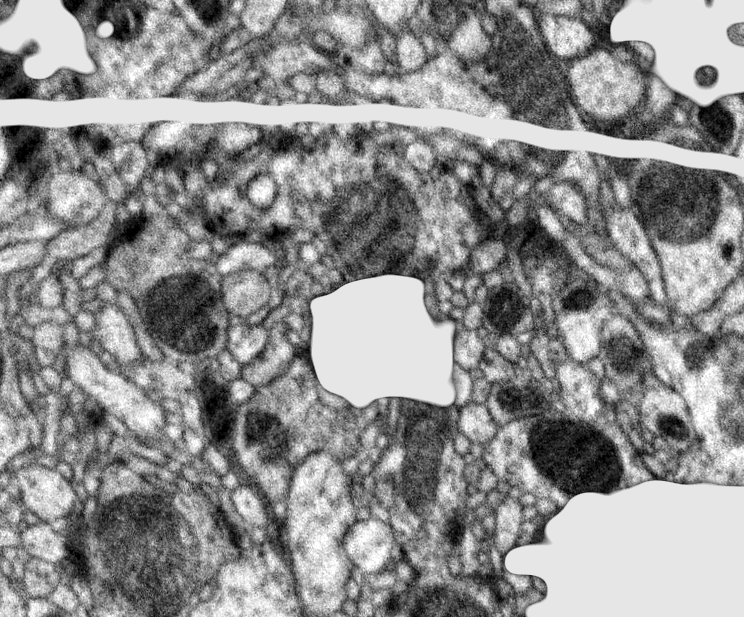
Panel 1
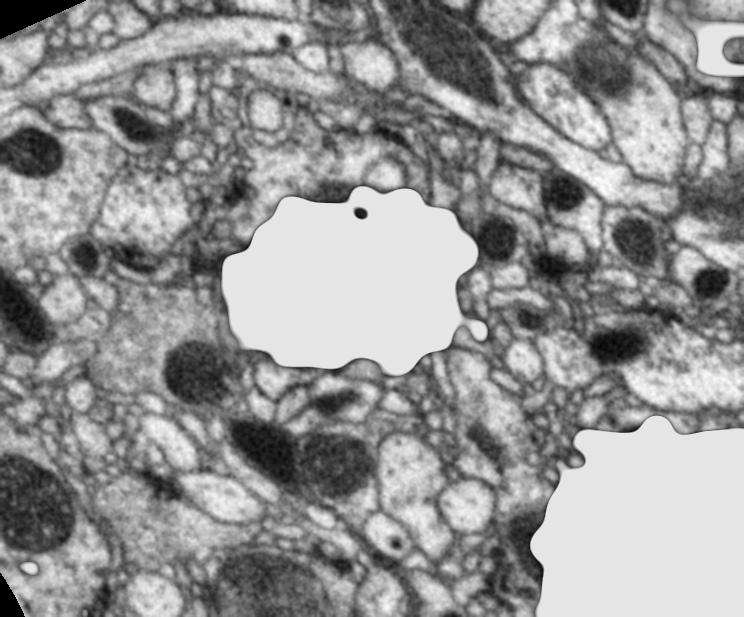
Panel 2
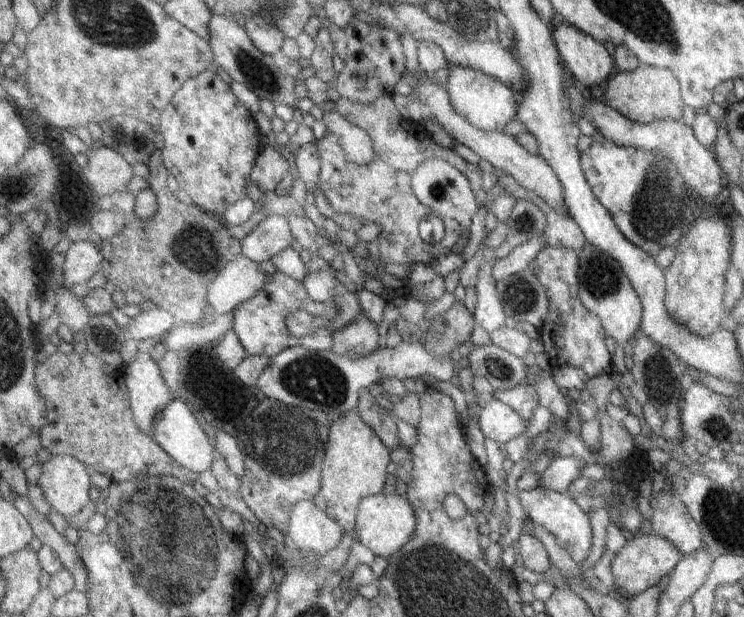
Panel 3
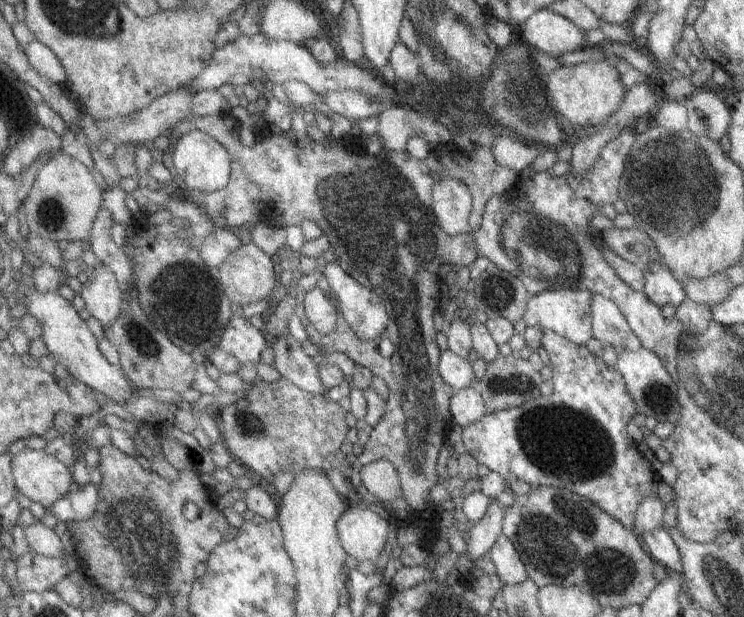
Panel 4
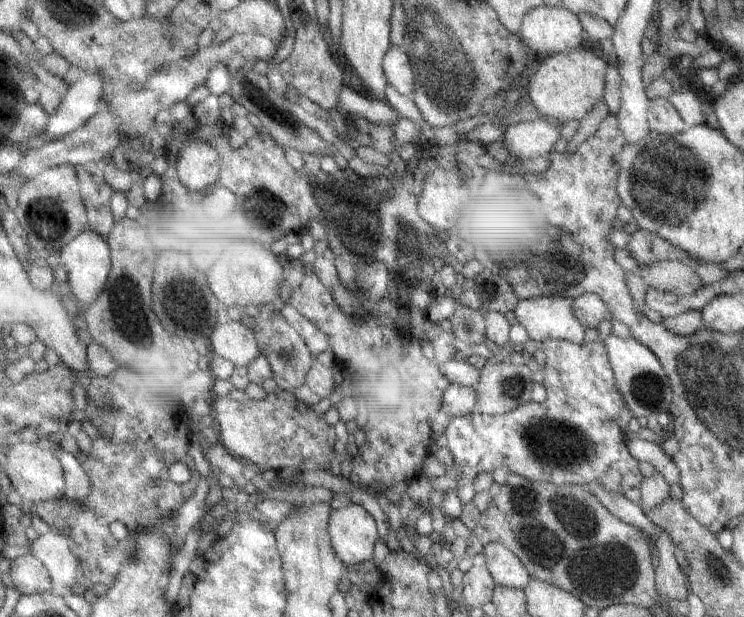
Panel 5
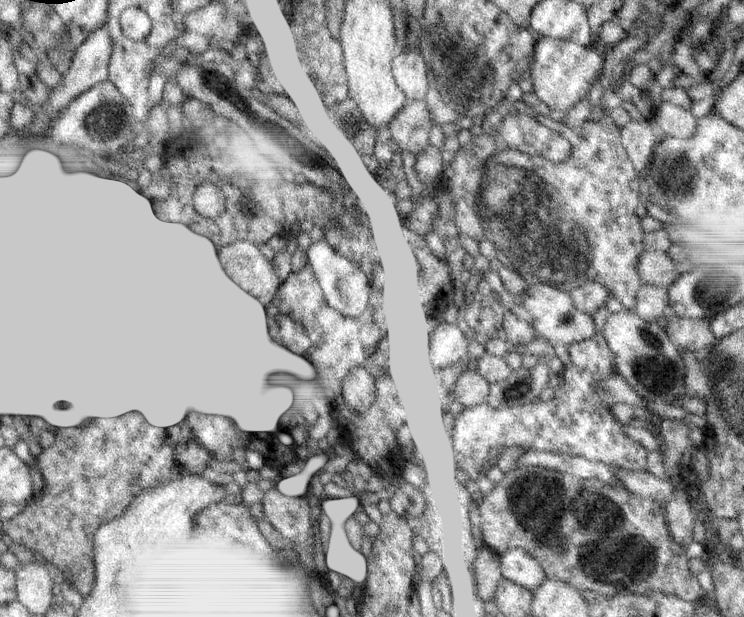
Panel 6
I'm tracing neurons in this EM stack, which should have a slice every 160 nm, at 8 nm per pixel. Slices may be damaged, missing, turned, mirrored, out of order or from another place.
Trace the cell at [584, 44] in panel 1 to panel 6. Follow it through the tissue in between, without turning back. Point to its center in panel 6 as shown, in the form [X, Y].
[563, 17]

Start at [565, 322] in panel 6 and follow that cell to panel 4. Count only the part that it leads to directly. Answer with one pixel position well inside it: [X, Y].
[568, 312]

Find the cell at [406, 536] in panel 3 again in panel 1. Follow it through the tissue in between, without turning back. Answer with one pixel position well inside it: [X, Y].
[370, 544]

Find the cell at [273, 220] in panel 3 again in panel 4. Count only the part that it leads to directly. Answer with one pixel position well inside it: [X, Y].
[219, 245]

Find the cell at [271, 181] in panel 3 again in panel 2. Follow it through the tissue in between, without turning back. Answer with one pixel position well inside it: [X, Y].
[311, 190]

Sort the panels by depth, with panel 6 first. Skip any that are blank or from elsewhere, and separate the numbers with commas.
6, 5, 4, 1, 2, 3

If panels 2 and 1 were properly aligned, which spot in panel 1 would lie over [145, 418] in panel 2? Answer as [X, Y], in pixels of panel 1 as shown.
[119, 330]

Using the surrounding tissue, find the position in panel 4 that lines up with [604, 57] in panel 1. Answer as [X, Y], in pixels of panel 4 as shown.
[603, 64]

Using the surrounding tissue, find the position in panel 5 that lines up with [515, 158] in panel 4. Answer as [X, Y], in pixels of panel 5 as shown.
[515, 158]

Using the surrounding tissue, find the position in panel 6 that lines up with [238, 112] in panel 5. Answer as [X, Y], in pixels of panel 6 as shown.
[227, 116]

